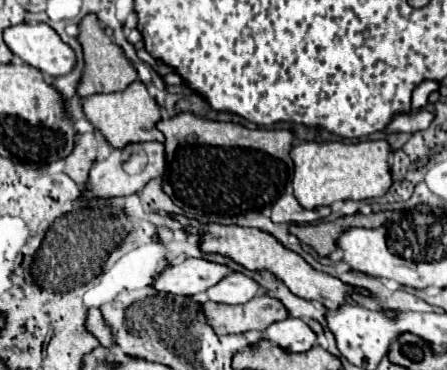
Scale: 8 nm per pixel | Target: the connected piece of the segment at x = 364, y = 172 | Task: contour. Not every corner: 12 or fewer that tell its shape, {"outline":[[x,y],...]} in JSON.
{"outline":[[387,141],[297,143],[303,209],[381,197]]}

